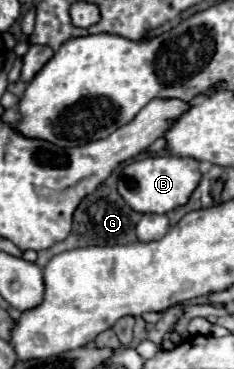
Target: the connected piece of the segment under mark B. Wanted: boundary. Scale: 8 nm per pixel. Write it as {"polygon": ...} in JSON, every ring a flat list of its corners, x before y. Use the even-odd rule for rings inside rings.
{"polygon":[[173,154,167,156,147,156,143,160,135,160,123,168,117,180,117,192,125,200,125,204,141,214,165,214,177,206,183,206,191,192,197,188,201,180,199,162,195,158,177,158]]}

